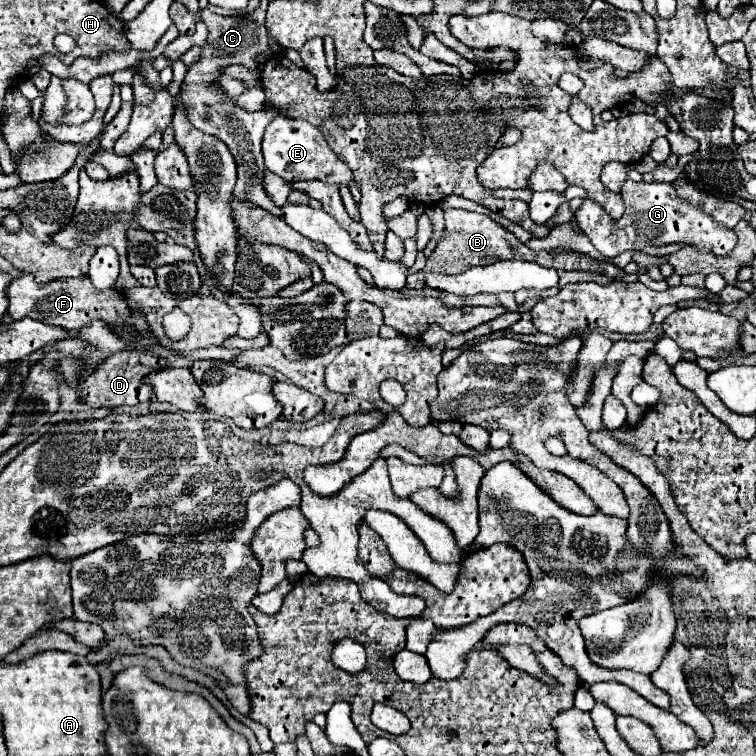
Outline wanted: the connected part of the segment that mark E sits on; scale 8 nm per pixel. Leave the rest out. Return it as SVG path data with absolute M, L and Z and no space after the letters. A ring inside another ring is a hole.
M278 114L264 132L262 138L262 154L264 154L264 166L284 178L286 182L300 182L300 180L322 180L328 184L338 186L350 186L354 184L352 170L332 152L328 142L324 140L322 132L302 118L286 118Z

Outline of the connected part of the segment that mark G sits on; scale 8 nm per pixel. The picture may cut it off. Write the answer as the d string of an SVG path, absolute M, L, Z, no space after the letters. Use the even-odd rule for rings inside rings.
M628 180L620 194L626 210L618 220L612 220L608 212L594 200L584 200L584 204L576 210L576 222L580 230L590 238L594 248L608 260L626 250L642 250L646 246L668 246L674 242L688 244L700 252L728 256L738 242L732 228L716 222L702 208L680 200L674 184L668 182L646 184Z

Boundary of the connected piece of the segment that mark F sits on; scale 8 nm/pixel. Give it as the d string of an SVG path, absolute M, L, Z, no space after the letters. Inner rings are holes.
M22 274L20 278L12 280L12 284L8 286L8 302L10 302L8 304L8 314L14 320L22 320L24 316L28 316L28 318L34 318L34 320L50 324L50 326L60 326L60 328L68 330L70 334L74 334L84 324L98 318L98 320L104 320L104 322L116 326L116 332L126 342L136 342L138 340L136 334L126 326L126 322L130 318L130 308L126 304L126 298L114 288L108 288L108 290L94 288L88 276L38 284L32 274Z

